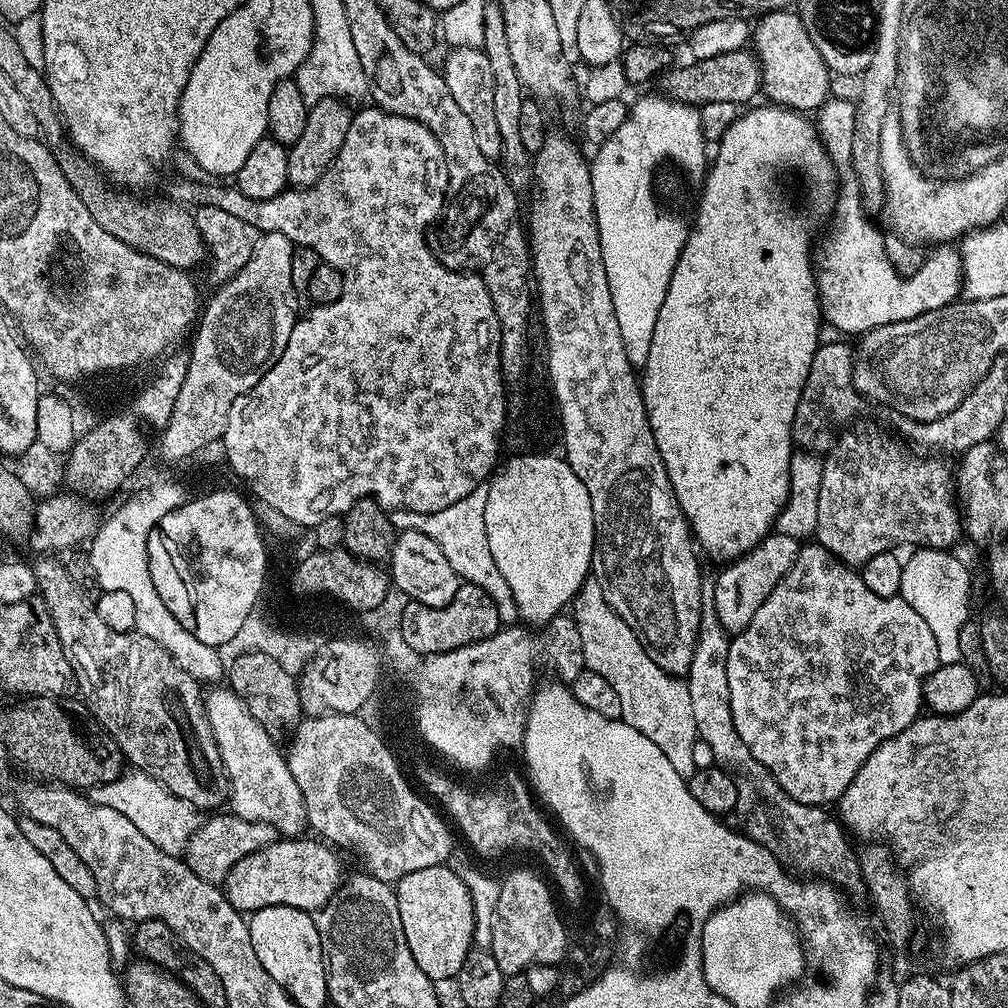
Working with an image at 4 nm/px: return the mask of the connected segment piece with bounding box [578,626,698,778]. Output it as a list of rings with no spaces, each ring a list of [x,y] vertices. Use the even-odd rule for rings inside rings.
[[[578,626],[578,634],[582,638],[585,669],[602,674],[602,678],[614,686],[618,702],[622,702],[620,719],[625,720],[630,728],[646,734],[646,738],[650,738],[650,742],[670,758],[680,776],[694,775],[698,767],[698,737],[687,683],[681,677],[669,676],[666,670],[662,670],[662,666],[646,654],[636,636],[581,636],[582,626]]]

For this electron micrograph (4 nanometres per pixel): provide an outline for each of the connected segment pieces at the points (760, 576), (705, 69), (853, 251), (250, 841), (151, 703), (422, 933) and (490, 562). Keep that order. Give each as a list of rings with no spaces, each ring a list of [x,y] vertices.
[[[776,532],[769,534],[760,545],[751,548],[746,555],[739,556],[738,559],[721,567],[724,569],[716,576],[710,608],[716,613],[718,622],[728,633],[735,634],[750,626],[750,618],[758,614],[758,606],[762,606],[766,598],[770,598],[774,586],[782,582],[801,547],[801,541],[797,537]]]
[[[739,48],[738,50],[730,50],[730,54],[717,54],[714,58],[702,58],[701,60],[693,59],[691,61],[691,63],[692,64],[684,64],[681,66],[681,68],[679,68],[679,66],[673,66],[673,67],[669,68],[667,72],[663,73],[663,75],[661,75],[659,77],[658,84],[661,84],[661,86],[664,87],[661,89],[662,89],[663,95],[667,96],[668,99],[677,100],[678,102],[682,102],[683,104],[690,104],[693,106],[701,106],[700,104],[744,104],[744,103],[745,103],[744,105],[747,105],[749,102],[752,102],[752,101],[747,102],[747,100],[752,100],[755,98],[756,95],[758,97],[761,95],[761,92],[762,92],[762,70],[760,69],[760,59],[756,57],[755,51],[749,50],[748,48]]]
[[[841,195],[837,199],[834,219],[830,224],[832,233],[814,268],[820,314],[825,321],[836,326],[842,334],[863,334],[890,322],[918,318],[918,314],[957,303],[964,283],[964,266],[955,247],[937,247],[933,251],[936,253],[917,272],[900,277],[895,266],[888,261],[883,234],[872,224],[875,223],[858,210],[855,195]]]
[[[220,814],[209,815],[212,817],[209,820],[207,817],[201,823],[200,828],[190,838],[188,847],[184,849],[182,856],[188,869],[198,874],[198,878],[220,886],[230,874],[230,870],[234,870],[239,860],[246,858],[246,854],[254,854],[273,844],[278,838],[278,833],[274,826],[266,822],[250,822],[246,818],[238,818],[231,814],[216,815]]]
[[[40,558],[40,561],[35,561],[38,596],[50,610],[58,642],[62,642],[62,650],[74,670],[79,691],[84,691],[83,699],[88,711],[111,734],[125,761],[133,769],[145,772],[198,810],[219,809],[216,807],[229,799],[228,777],[224,775],[222,758],[218,754],[208,716],[204,713],[200,681],[190,678],[186,670],[177,666],[169,652],[141,632],[110,630],[110,626],[106,626],[97,614],[93,601],[84,596],[83,590],[68,577],[65,565],[56,560],[59,559]]]
[[[447,863],[426,866],[426,870],[414,870],[394,884],[398,915],[402,918],[402,930],[406,930],[406,946],[410,946],[410,954],[414,954],[414,962],[418,962],[422,974],[426,974],[434,982],[451,981],[457,976],[462,970],[462,962],[466,962],[469,952],[474,948],[474,903],[461,873],[448,867]]]
[[[483,483],[470,494],[466,494],[466,498],[462,498],[462,502],[454,502],[454,506],[446,506],[446,510],[407,512],[401,508],[395,509],[391,513],[392,525],[398,530],[416,528],[422,534],[434,538],[434,542],[438,542],[438,546],[442,546],[442,554],[446,554],[446,562],[450,562],[450,566],[454,566],[461,581],[486,590],[486,594],[490,594],[490,598],[498,606],[498,618],[501,625],[512,626],[518,620],[514,594],[510,594],[510,586],[506,586],[506,578],[502,578],[502,574],[490,554],[490,542],[486,542],[484,511],[486,510],[487,493],[488,484]]]

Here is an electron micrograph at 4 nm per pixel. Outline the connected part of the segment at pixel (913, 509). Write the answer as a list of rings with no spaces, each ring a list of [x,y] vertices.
[[[849,427],[840,433],[823,457],[824,469],[818,486],[818,522],[815,543],[834,554],[853,570],[864,567],[874,554],[889,551],[892,544],[951,549],[960,540],[960,512],[952,497],[952,472],[940,460],[919,460],[901,452],[894,441],[876,428]]]

